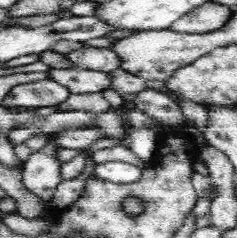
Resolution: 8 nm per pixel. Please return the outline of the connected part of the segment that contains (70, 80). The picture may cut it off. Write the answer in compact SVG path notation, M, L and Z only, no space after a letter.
M52 69L48 71L52 80L66 86L71 94L88 94L108 89L111 72L100 72L87 69Z

